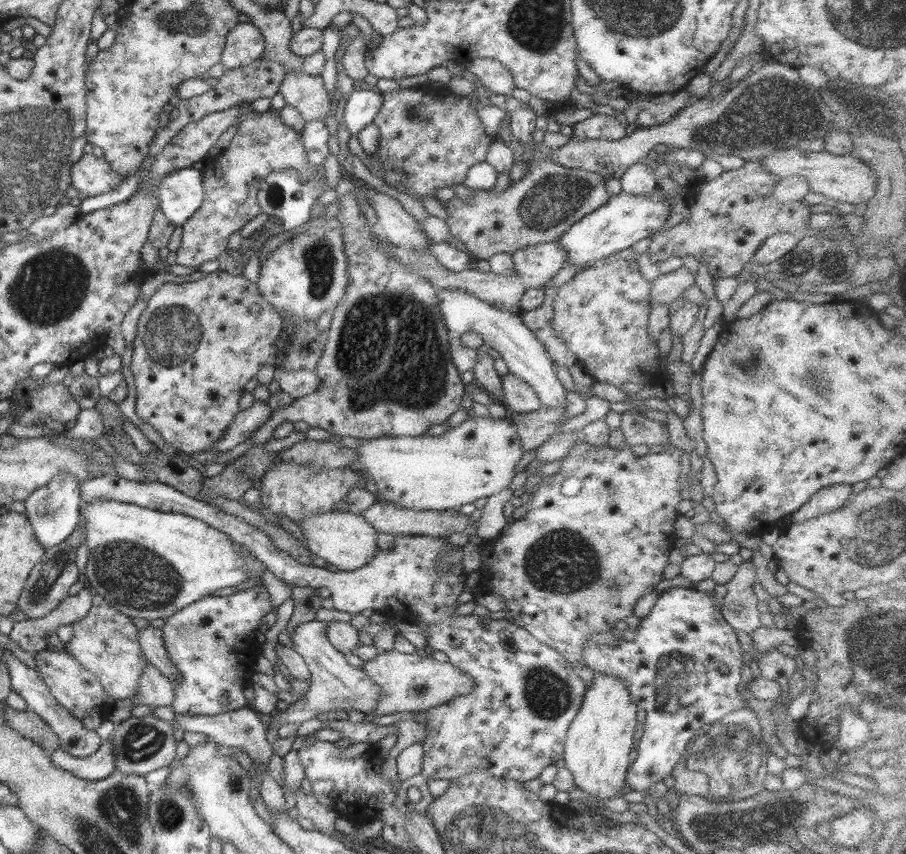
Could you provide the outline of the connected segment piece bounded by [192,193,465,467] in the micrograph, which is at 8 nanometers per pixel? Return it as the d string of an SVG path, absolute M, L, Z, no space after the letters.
M345 193L342 196L336 198L337 208L339 212L334 216L332 221L334 224L339 226L341 231L341 241L343 241L343 253L345 253L345 259L347 259L347 286L345 286L345 298L333 308L331 320L329 323L327 334L327 341L325 341L325 346L321 357L317 361L317 366L314 370L315 376L319 378L319 385L315 391L311 391L310 394L303 396L302 398L297 398L291 402L288 406L281 408L279 411L273 411L270 418L246 441L237 444L231 451L225 452L222 455L214 455L211 452L204 451L199 452L194 457L195 461L201 465L211 465L217 464L228 464L236 459L236 456L242 454L247 448L254 446L255 444L266 443L267 440L272 438L272 433L278 425L283 423L283 421L289 421L295 423L297 421L303 421L305 424L309 425L310 428L320 428L337 437L351 437L360 440L372 440L380 437L419 437L425 434L428 428L434 425L441 425L446 423L447 419L455 413L460 407L461 398L463 398L464 384L461 382L460 374L455 368L451 357L449 356L449 341L450 336L447 329L445 329L445 323L443 323L443 317L437 309L437 292L425 276L417 275L413 271L409 271L405 265L399 265L395 259L391 259L389 255L383 253L383 249L379 247L377 239L373 237L371 233L371 226L367 225L365 218L361 214L361 210L356 202L355 195L350 193Z

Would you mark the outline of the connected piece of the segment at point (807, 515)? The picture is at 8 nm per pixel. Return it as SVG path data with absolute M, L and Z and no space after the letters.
M845 484L821 488L791 514L791 525L801 524L801 522L811 520L811 518L821 516L821 514L839 509L849 498L851 492L851 487Z

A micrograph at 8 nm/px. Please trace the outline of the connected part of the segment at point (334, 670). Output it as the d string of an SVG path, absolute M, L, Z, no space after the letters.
M313 619L303 622L297 624L291 632L289 638L293 643L292 649L304 660L310 674L309 690L301 696L301 699L298 698L293 704L289 704L284 711L263 717L265 728L277 729L282 724L289 724L289 722L300 725L301 722L305 722L317 714L334 710L357 710L363 712L366 717L367 714L373 715L380 689L365 675L365 671L361 667L349 665L343 655L331 646L325 634L325 621Z

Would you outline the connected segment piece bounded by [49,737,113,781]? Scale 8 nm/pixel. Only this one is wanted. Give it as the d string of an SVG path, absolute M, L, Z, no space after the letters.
M111 737L102 739L99 748L83 758L75 758L64 750L55 749L49 754L55 767L65 769L67 773L87 781L107 778L113 771L113 753L111 753Z

